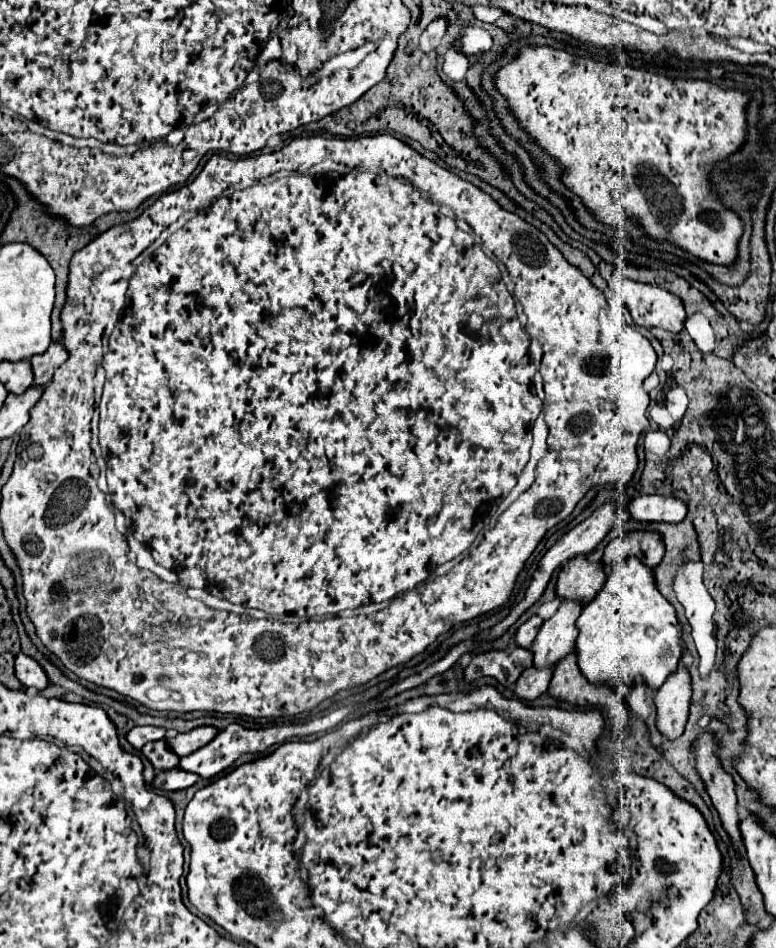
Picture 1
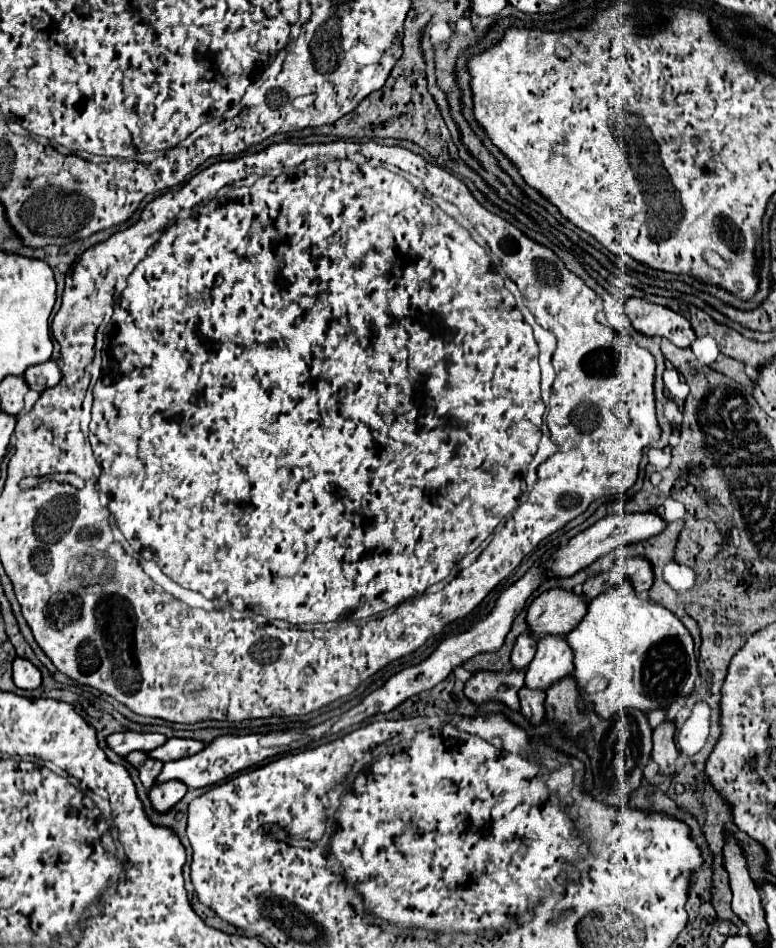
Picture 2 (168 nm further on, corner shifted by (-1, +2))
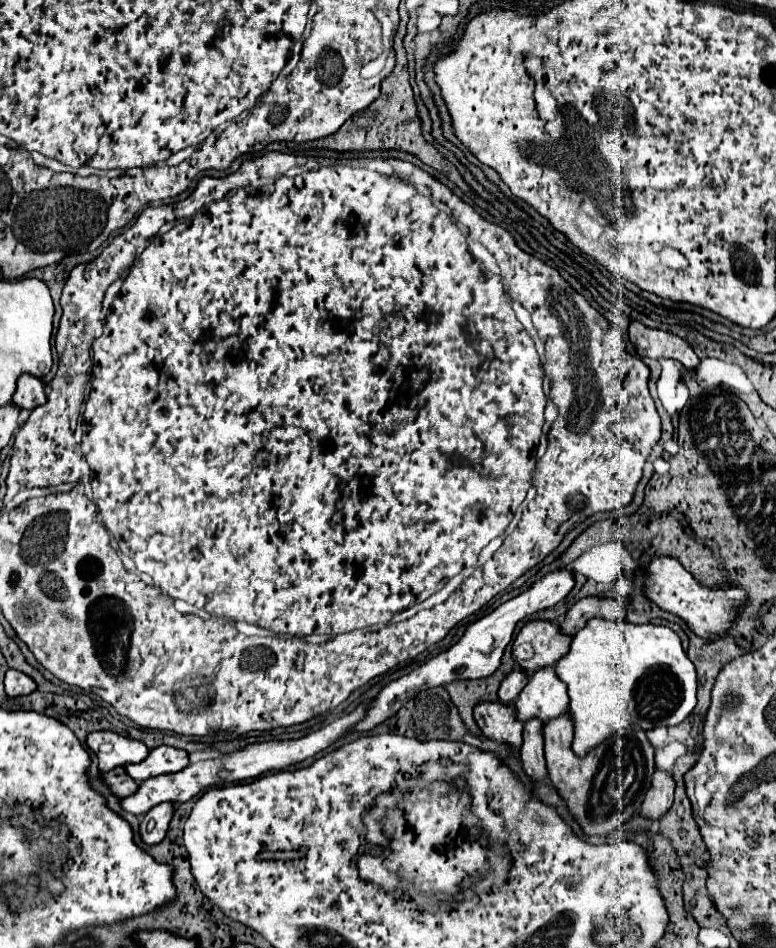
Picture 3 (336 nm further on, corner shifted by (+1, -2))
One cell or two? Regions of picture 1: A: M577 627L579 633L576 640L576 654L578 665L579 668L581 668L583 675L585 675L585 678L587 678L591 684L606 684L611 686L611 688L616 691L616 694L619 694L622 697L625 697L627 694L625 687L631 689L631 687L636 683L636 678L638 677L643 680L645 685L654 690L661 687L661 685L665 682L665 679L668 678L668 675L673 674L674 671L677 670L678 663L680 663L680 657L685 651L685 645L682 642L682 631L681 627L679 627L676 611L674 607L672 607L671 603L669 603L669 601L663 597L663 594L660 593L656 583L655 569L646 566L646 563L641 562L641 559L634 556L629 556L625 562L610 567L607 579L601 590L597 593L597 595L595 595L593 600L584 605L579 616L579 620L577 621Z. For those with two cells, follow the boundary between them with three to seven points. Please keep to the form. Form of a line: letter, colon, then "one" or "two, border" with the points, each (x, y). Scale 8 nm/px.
A: one

